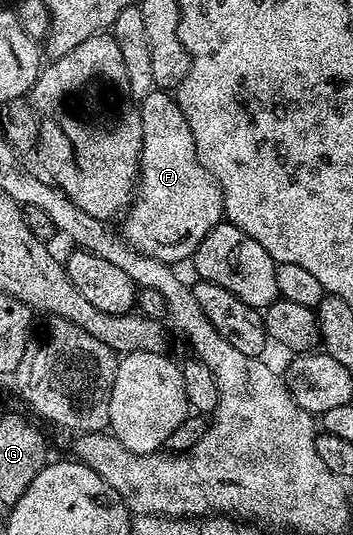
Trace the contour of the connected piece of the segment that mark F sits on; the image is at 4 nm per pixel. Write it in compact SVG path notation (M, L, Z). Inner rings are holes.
M154 89L139 102L139 121L143 124L143 148L135 197L124 215L119 234L130 246L147 256L155 256L155 260L163 260L170 264L178 264L192 259L199 248L203 236L211 232L223 218L221 205L221 189L217 181L199 164L195 144L191 136L191 128L179 108L176 97L168 90Z

